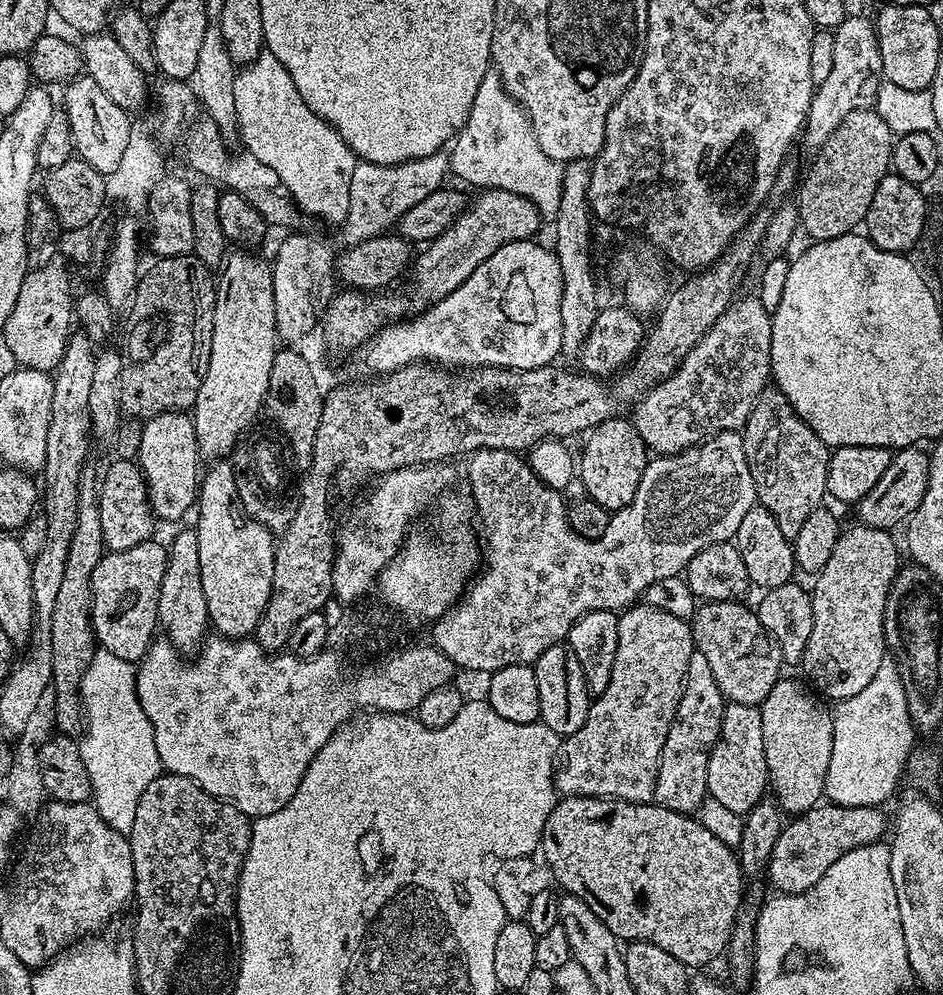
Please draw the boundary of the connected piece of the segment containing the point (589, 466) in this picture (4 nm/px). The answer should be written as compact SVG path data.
M613 418L591 429L587 433L588 441L584 449L578 452L578 480L584 483L588 491L585 492L587 499L598 502L598 506L610 513L634 502L634 494L638 494L638 482L642 482L642 474L650 459L648 447L638 434L635 423L631 419L624 419Z

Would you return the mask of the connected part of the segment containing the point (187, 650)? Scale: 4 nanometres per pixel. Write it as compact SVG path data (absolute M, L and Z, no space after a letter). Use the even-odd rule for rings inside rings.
M195 527L184 528L172 544L167 545L168 561L166 562L166 574L162 574L162 590L158 594L158 624L166 631L166 638L182 654L192 654L203 645L210 632L210 621L208 619L208 607L206 606L206 594L202 591L202 566L198 562L198 534Z

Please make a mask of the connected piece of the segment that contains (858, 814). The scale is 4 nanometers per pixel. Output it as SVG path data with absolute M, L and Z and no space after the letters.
M821 802L808 812L789 819L780 832L778 842L774 846L774 854L766 869L766 876L770 884L772 879L772 884L776 887L775 891L780 894L810 891L822 878L822 874L826 874L826 870L830 870L830 866L834 866L834 862L838 862L838 858L842 858L842 854L885 839L884 816L880 811L879 807L870 804L854 804L847 808L841 804Z

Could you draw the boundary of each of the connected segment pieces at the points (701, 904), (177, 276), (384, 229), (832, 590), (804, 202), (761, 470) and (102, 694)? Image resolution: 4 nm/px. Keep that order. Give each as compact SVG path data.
M566 796L557 799L556 805L552 808L552 813L546 818L544 835L540 838L539 851L544 852L544 860L548 863L548 868L552 871L552 876L564 887L563 891L570 896L582 898L606 926L615 934L617 940L621 942L631 942L633 940L645 940L654 942L654 946L662 946L666 954L674 954L678 962L682 962L689 969L695 970L703 964L708 964L711 960L716 960L725 955L728 947L728 940L732 936L732 931L736 929L736 916L740 912L740 905L746 900L746 877L744 869L740 866L740 857L735 851L728 849L728 844L720 836L715 836L704 824L696 821L695 815L687 812L675 812L669 808L663 808L655 802L650 804L635 804L625 800L607 800L605 796Z
M161 256L155 261L157 264L152 269L145 271L136 281L136 293L132 295L128 312L128 337L124 340L122 355L124 365L120 375L120 406L123 415L135 418L141 422L163 412L182 412L191 409L198 398L198 390L202 386L202 378L206 374L206 366L210 362L210 342L214 330L214 302L216 301L216 280L213 269L207 268L197 256Z
M441 151L427 155L426 158L392 165L357 161L353 177L350 178L348 218L339 229L342 244L350 246L387 233L391 229L389 227L397 225L402 214L406 214L415 203L422 202L427 195L443 187L449 170L448 157Z
M857 523L855 527L845 527L841 531L838 546L834 546L834 554L830 554L826 566L822 566L822 570L815 577L816 585L811 585L810 588L814 606L814 630L810 630L810 642L806 642L802 668L808 671L807 679L832 702L854 698L854 694L858 694L869 682L874 682L878 666L882 666L882 662L886 659L884 642L886 602L892 592L896 573L902 564L891 531L871 528L861 523Z
M872 108L847 115L834 130L815 153L816 161L798 188L800 222L813 241L833 240L848 232L856 232L863 225L870 201L874 199L874 190L878 190L878 182L882 182L892 168L893 147L894 133Z
M769 386L758 398L750 418L742 429L746 462L754 478L759 507L770 510L788 540L798 538L802 522L825 503L828 490L828 467L832 452L828 444L806 426L804 419L790 406L786 394Z
M97 650L80 683L80 698L84 719L78 743L86 774L90 774L91 803L109 826L127 834L146 783L144 751L149 751L154 742L150 718L138 702L133 661Z

